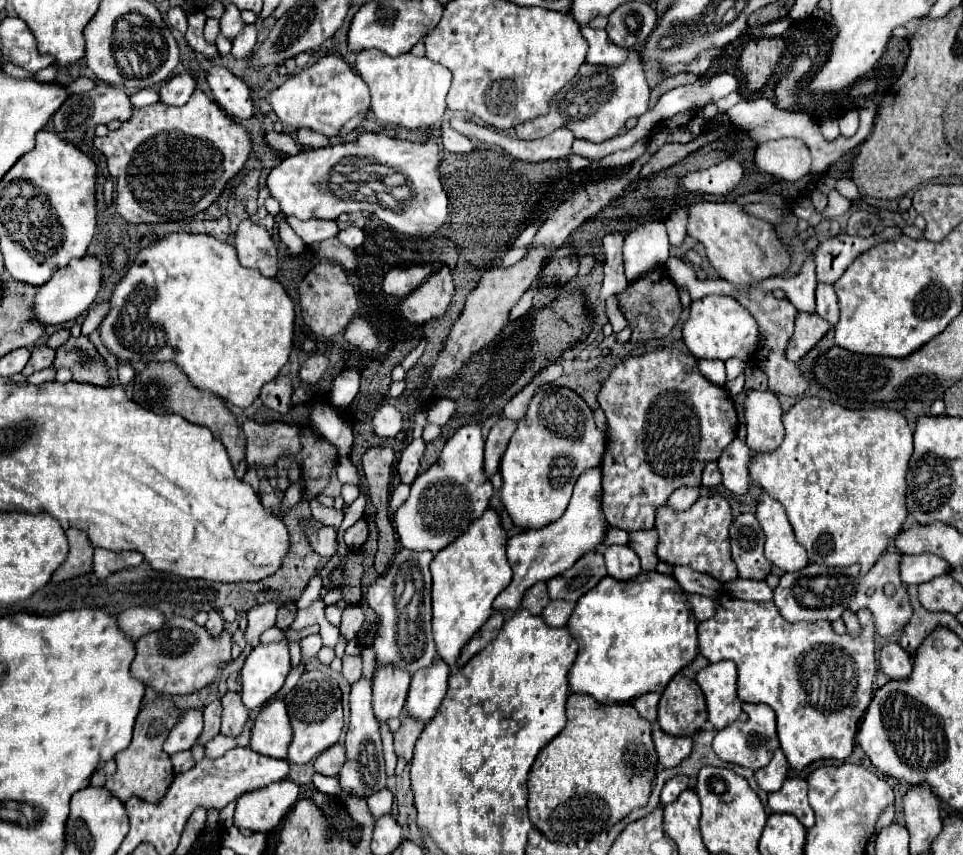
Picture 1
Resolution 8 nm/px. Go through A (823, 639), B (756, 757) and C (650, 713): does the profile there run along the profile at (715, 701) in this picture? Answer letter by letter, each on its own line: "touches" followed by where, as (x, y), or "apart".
A: touches (736, 674)
B: touches (737, 720)
C: apart

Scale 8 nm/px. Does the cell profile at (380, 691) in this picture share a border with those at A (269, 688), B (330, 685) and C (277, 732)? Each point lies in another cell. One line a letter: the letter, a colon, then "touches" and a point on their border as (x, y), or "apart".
A: apart
B: apart
C: apart

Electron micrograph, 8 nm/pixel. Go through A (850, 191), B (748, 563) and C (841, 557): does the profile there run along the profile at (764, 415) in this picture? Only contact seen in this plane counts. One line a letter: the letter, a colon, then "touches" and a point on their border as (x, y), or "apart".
A: apart
B: apart
C: touches (782, 439)

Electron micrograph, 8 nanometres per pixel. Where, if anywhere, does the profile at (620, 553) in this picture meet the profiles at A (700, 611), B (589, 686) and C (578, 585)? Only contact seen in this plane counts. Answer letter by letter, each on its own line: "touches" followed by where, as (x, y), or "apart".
A: apart
B: touches (625, 580)
C: touches (605, 562)

